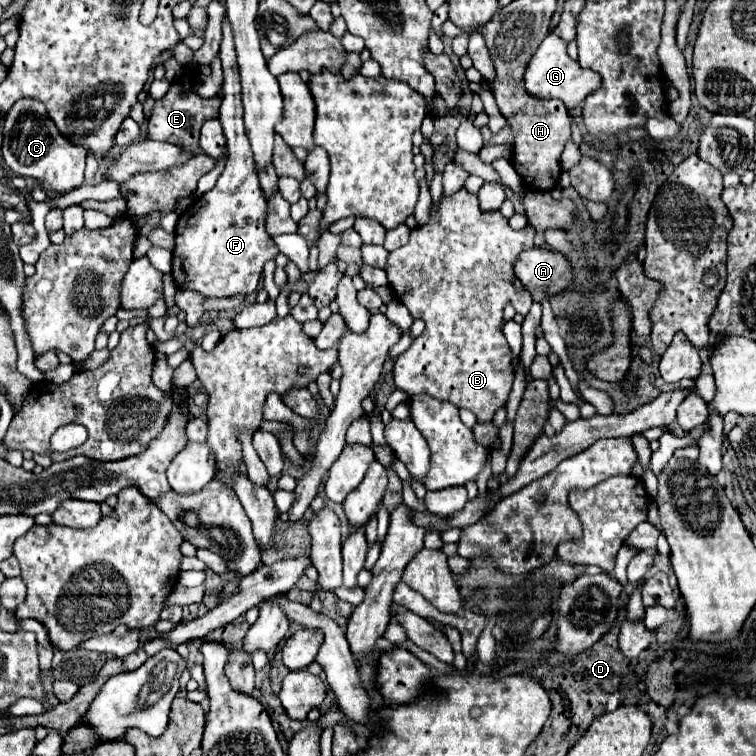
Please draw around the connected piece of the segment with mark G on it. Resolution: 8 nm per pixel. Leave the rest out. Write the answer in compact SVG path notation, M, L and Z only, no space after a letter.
M550 32L544 38L544 42L538 46L536 54L532 56L532 62L528 64L524 80L526 80L528 92L532 92L538 98L558 98L566 104L566 108L578 106L590 92L600 88L600 82L602 82L598 72L580 68L580 64L568 56L566 44L556 32Z

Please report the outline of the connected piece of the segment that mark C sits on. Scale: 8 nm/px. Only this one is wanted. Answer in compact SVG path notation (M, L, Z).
M28 98L18 100L4 118L2 132L4 132L2 158L12 172L20 176L38 178L42 184L50 186L54 194L68 194L84 182L86 150L82 146L70 144L60 136L58 128L52 124L52 120L48 120L44 104Z

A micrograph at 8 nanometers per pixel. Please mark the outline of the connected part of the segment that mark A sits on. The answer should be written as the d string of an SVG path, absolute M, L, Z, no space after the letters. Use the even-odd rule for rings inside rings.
M530 248L520 254L514 272L534 302L560 294L576 280L572 264L560 252L548 248Z

